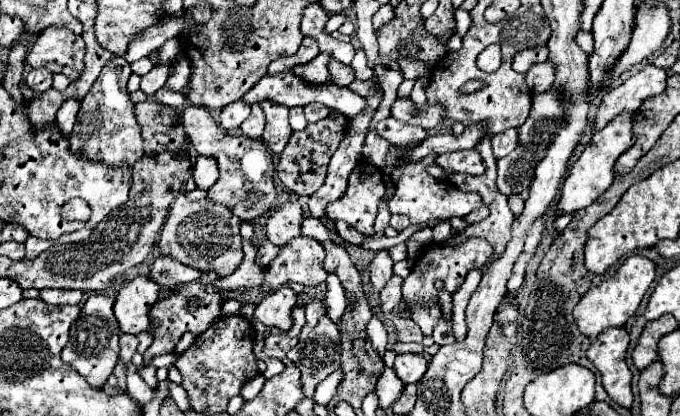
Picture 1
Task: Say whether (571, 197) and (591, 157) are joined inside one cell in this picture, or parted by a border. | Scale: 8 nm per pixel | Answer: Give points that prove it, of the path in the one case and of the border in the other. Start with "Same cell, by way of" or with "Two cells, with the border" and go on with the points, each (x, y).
Same cell, by way of (586, 177)

